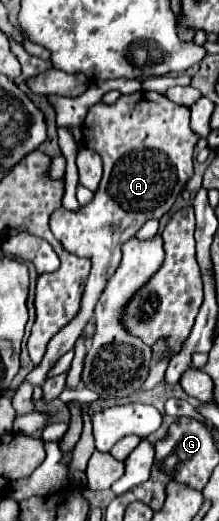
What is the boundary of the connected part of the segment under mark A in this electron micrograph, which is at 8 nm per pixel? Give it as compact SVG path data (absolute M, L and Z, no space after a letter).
M141 90L141 92L129 94L129 96L121 96L115 104L97 102L89 108L81 130L83 130L83 146L93 152L99 152L99 156L103 160L103 180L99 184L99 190L95 192L93 202L83 206L79 212L69 212L65 208L55 210L51 214L51 230L53 230L53 236L63 244L63 248L67 252L91 258L93 268L91 268L91 274L89 274L89 280L87 280L85 292L83 292L79 314L65 328L61 328L61 332L57 332L57 336L53 336L41 364L35 366L25 376L25 382L31 382L33 388L41 388L45 384L49 368L53 368L53 364L65 352L73 350L75 340L79 338L79 334L83 332L87 322L93 318L93 310L95 310L95 304L97 304L101 292L105 290L105 282L117 270L117 264L121 262L121 244L125 244L125 240L129 240L147 220L161 218L165 212L169 212L169 208L175 204L177 196L181 194L183 186L193 176L193 148L199 138L189 128L189 108L171 102L163 94Z

